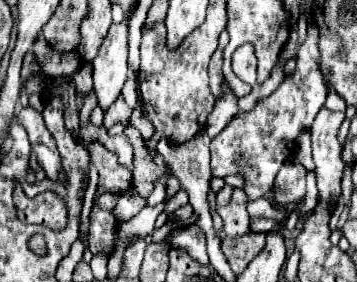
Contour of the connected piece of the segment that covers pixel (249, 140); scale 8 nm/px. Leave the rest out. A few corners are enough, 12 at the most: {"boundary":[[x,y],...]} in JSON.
{"boundary":[[316,22],[268,98],[212,138],[212,174],[274,188],[324,106]]}

